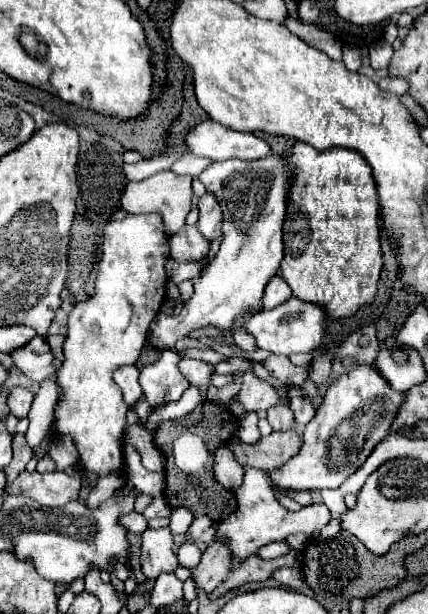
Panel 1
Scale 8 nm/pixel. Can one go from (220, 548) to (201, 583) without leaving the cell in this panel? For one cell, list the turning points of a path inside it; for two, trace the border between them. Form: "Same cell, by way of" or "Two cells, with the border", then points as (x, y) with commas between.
Same cell, by way of (214, 567)

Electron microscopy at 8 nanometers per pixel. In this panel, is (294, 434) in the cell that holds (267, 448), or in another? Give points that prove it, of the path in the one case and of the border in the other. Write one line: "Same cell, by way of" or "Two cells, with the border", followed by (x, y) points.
Same cell, by way of (281, 442)

